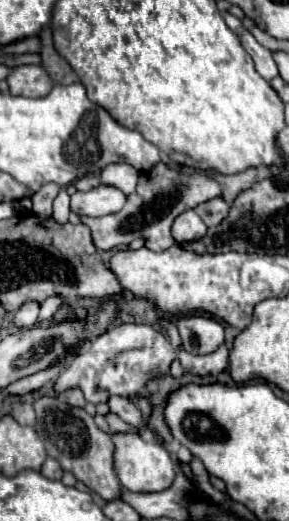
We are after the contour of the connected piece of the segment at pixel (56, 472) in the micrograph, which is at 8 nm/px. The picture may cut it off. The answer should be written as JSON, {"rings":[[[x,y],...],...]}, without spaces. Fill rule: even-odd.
{"rings":[[[47,457],[45,463],[43,463],[43,467],[41,467],[41,473],[43,473],[47,479],[61,479],[63,469],[61,469],[61,465],[59,465],[53,457]]]}

